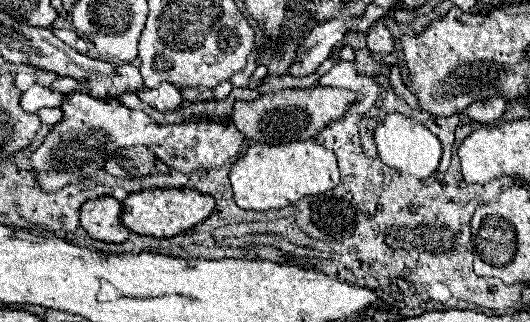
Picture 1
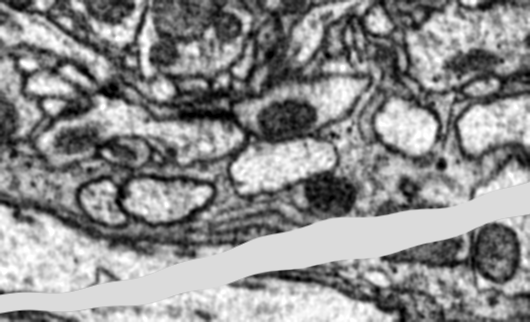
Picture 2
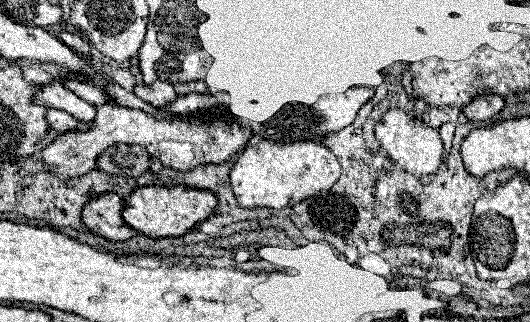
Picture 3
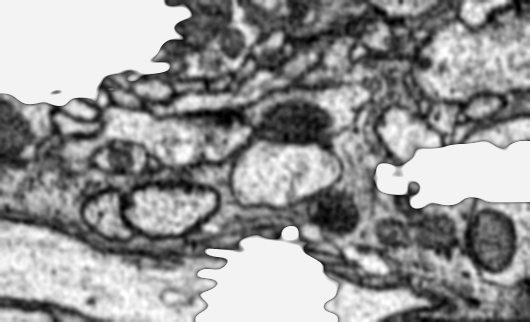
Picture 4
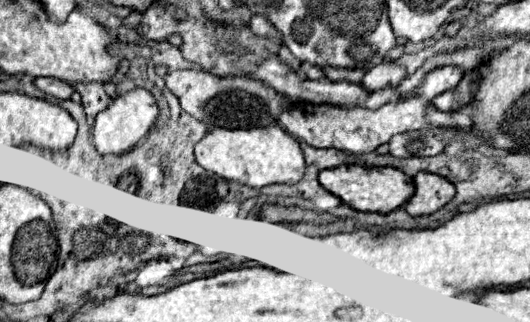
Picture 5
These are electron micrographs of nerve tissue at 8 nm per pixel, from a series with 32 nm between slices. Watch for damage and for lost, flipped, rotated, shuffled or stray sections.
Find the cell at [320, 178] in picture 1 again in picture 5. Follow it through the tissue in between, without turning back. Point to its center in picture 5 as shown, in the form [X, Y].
[260, 156]

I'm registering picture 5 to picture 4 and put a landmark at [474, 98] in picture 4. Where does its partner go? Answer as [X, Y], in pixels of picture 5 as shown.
[62, 80]

